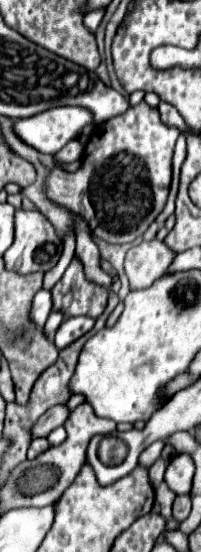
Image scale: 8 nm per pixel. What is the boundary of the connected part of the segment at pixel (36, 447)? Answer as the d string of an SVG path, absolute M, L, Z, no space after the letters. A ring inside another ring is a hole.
M36 438L36 440L32 440L30 450L28 450L28 460L34 460L34 458L36 458L38 454L42 454L48 446L50 446L50 444L46 438Z

